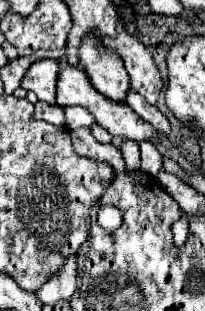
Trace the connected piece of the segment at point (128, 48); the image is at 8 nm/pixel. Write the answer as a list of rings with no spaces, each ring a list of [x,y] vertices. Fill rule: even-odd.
[[[120,30],[116,38],[102,38],[102,46],[124,60],[124,66],[130,74],[132,90],[144,96],[148,104],[156,104],[164,82],[148,48],[124,30]]]

